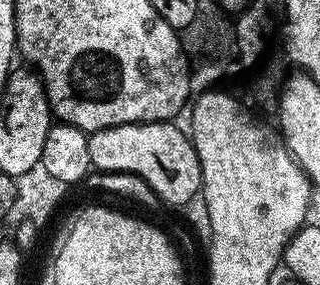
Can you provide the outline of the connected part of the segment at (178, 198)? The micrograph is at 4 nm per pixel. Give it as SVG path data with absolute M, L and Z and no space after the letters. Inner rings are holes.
M173 121L168 122L129 122L119 126L109 126L103 130L93 131L88 137L88 156L95 171L109 174L132 174L142 179L143 183L162 202L170 206L185 207L194 198L199 197L202 188L202 169L196 156L196 148L187 131L182 130Z

